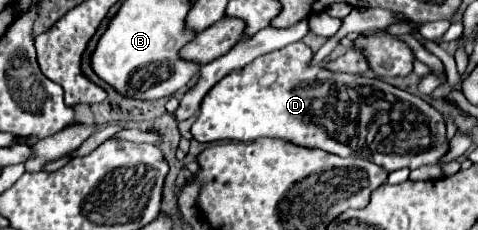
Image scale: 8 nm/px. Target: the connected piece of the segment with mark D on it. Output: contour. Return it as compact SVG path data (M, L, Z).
M291 43L279 51L267 53L251 61L245 69L233 71L223 77L213 89L203 97L199 117L191 125L191 135L199 143L213 141L255 141L259 137L283 139L291 145L323 149L339 157L361 157L373 161L375 165L395 171L395 169L417 169L421 165L439 163L447 153L449 143L445 139L445 123L439 111L435 111L427 101L401 91L381 79L371 79L363 75L331 73L321 65L309 65L313 51L305 43Z

